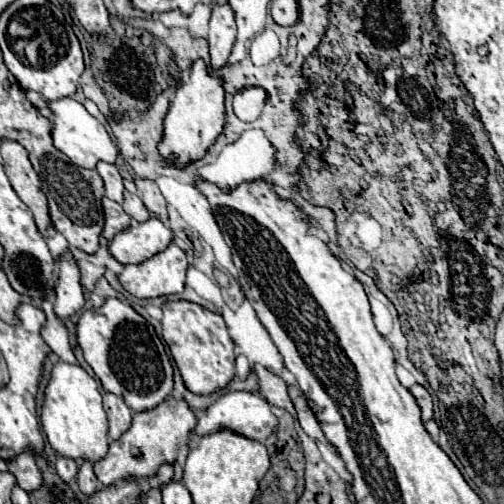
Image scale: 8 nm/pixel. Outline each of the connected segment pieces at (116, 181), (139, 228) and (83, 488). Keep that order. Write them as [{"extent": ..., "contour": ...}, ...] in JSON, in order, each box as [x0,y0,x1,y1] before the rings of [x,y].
[{"extent":[95,161,123,203],"contour":[[[99,161],[95,169],[105,183],[105,195],[117,203],[123,203],[123,179],[121,179],[117,167],[113,163]]]},{"extent":[109,219,173,265],"contour":[[[147,219],[117,233],[111,239],[109,249],[119,263],[129,265],[147,261],[149,257],[167,249],[171,241],[173,231],[167,225],[163,225],[159,219]]]},{"extent":[77,461,97,495],"contour":[[[83,461],[79,465],[79,473],[77,473],[77,483],[79,483],[79,491],[83,495],[91,495],[95,489],[97,489],[97,477],[93,473],[93,463],[87,463]]]}]

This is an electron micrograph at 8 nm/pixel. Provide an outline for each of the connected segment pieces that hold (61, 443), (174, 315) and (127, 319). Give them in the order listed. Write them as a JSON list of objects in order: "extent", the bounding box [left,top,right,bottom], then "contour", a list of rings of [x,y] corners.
[{"extent":[41,361,107,461],"contour":[[[57,361],[51,369],[41,407],[41,425],[51,447],[71,459],[97,461],[107,455],[107,415],[97,381],[81,367]]]},{"extent":[161,301,235,395],"contour":[[[165,301],[161,319],[163,339],[179,367],[183,385],[195,395],[211,395],[229,385],[235,377],[235,345],[221,315],[189,301]]]},{"extent":[77,299,173,411],"contour":[[[107,299],[99,309],[87,309],[77,323],[77,341],[85,361],[109,393],[125,399],[131,411],[147,411],[173,391],[173,369],[155,329],[125,301]]]}]

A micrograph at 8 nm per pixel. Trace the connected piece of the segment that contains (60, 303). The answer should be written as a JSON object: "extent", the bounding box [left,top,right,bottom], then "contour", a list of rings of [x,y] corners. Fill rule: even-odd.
{"extent":[55,253,83,317],"contour":[[[65,253],[61,257],[59,265],[59,285],[55,289],[57,301],[55,301],[55,313],[59,317],[69,317],[83,307],[83,289],[79,283],[79,269],[71,253]]]}

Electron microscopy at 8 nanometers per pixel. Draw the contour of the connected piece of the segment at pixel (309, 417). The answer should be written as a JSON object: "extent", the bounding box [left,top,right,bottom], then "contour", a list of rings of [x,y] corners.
{"extent":[289,387,335,451],"contour":[[[289,387],[289,395],[291,395],[291,399],[293,399],[293,405],[295,405],[297,417],[299,417],[299,423],[301,423],[301,427],[303,427],[303,431],[305,431],[309,437],[313,437],[315,441],[319,441],[319,443],[331,447],[331,451],[335,451],[335,447],[325,439],[325,435],[323,435],[323,431],[321,431],[321,425],[319,425],[315,413],[311,411],[311,407],[309,407],[303,393],[299,391],[299,389],[295,389],[295,387]]]}

